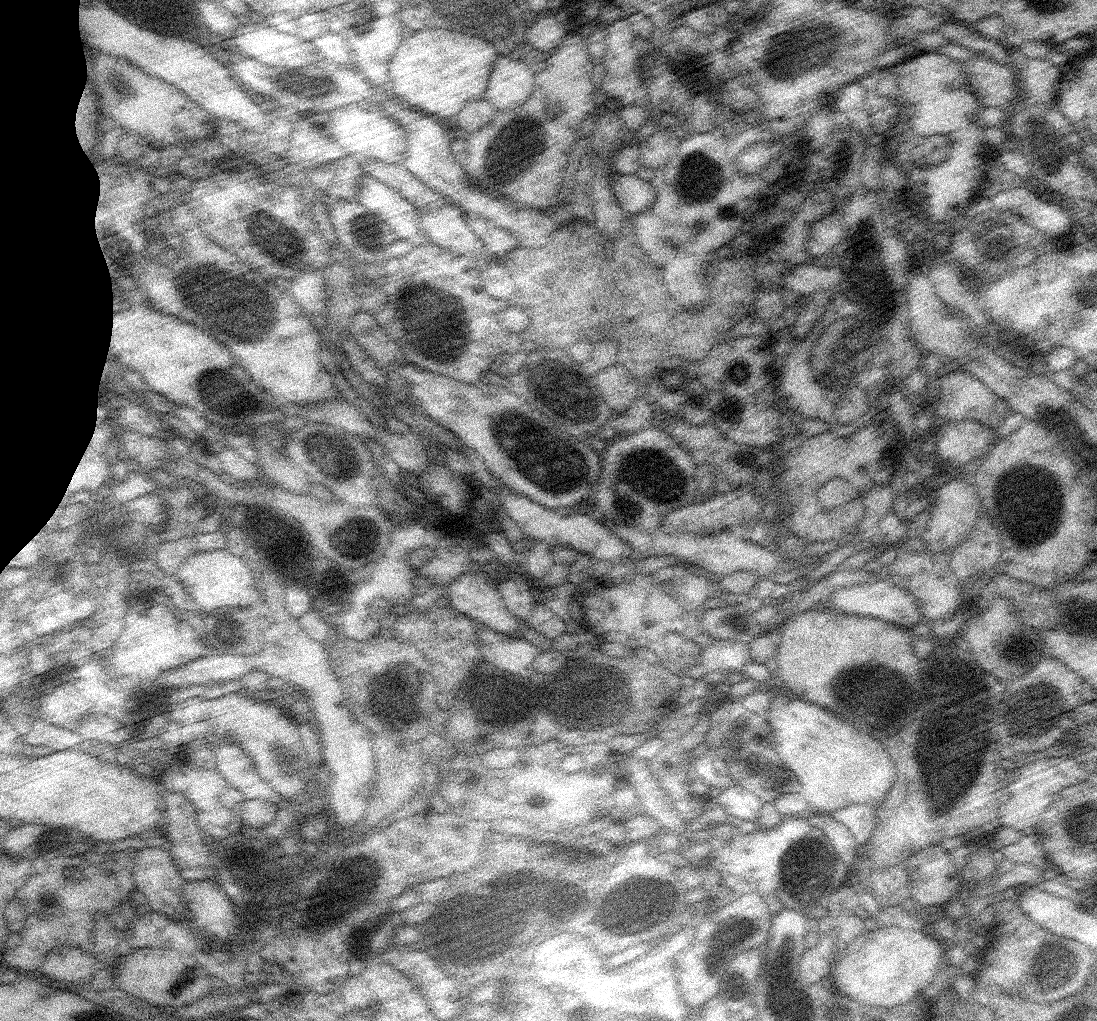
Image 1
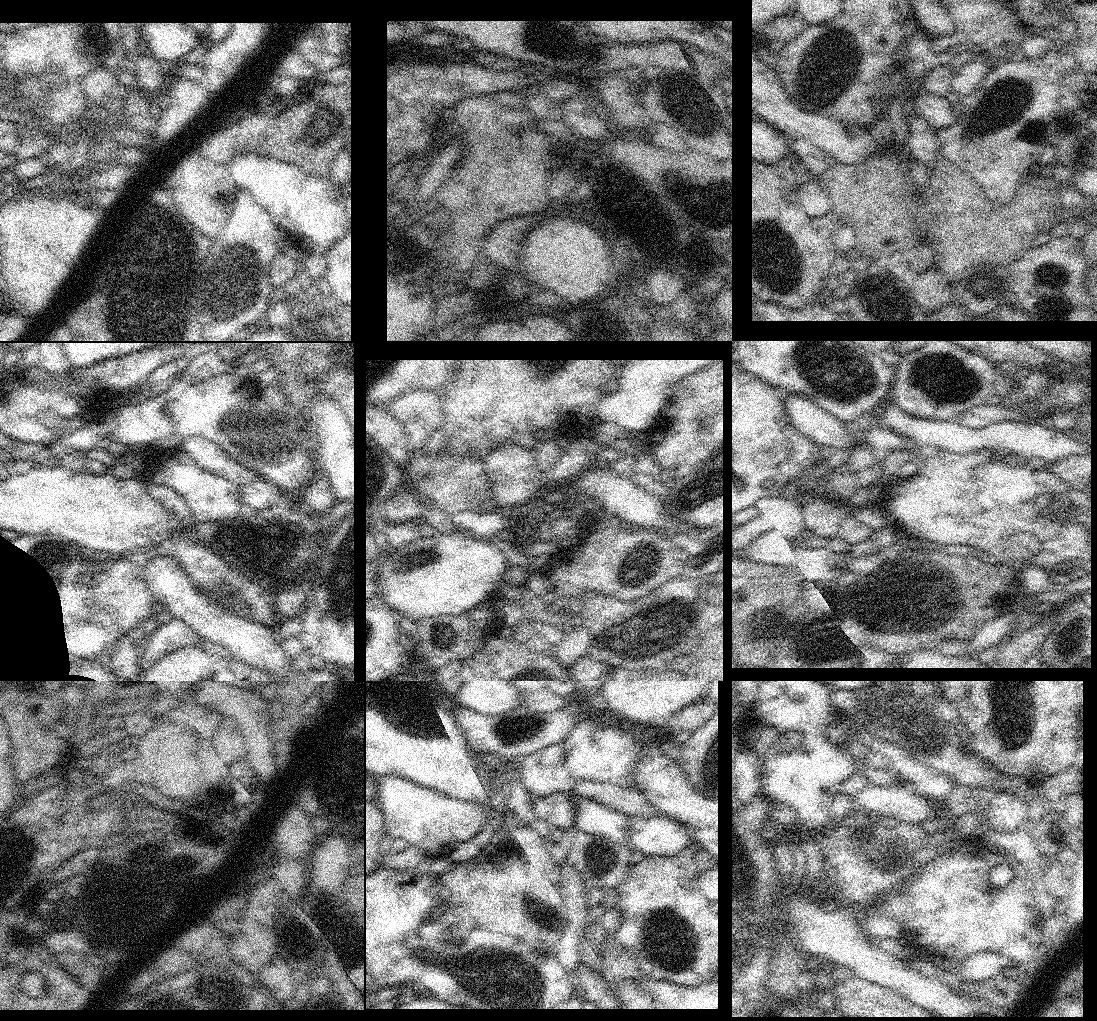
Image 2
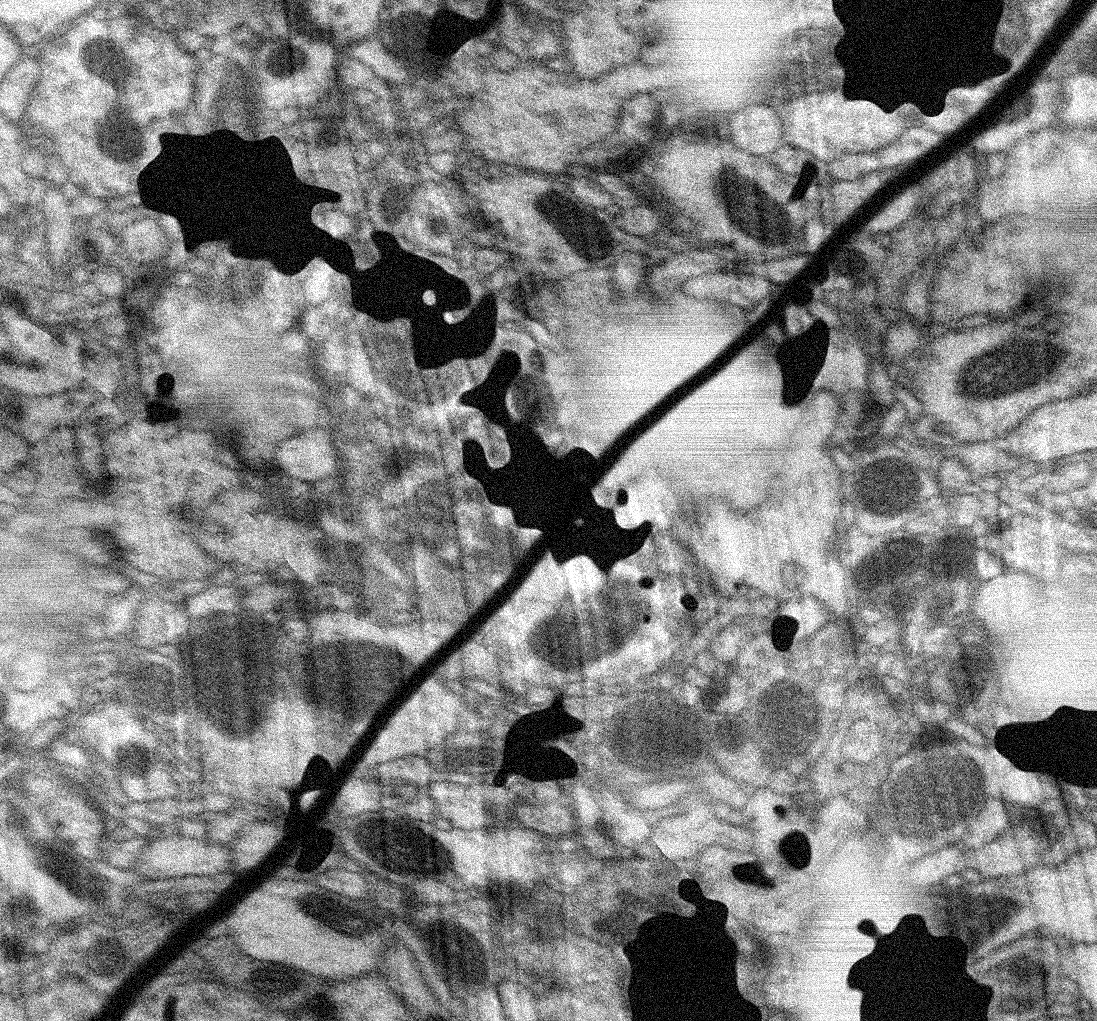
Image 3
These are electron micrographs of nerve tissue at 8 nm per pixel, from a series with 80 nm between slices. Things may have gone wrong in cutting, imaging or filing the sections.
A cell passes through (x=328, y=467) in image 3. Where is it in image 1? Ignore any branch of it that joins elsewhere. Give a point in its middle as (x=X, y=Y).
(x=959, y=444)

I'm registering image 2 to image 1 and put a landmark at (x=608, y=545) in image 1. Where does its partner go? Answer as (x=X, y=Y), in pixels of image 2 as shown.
(x=915, y=448)

